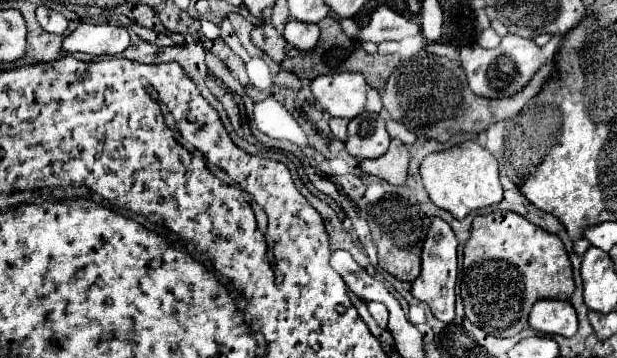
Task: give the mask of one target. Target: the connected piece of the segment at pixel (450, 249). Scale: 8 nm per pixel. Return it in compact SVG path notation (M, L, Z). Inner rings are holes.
M433 218L421 254L421 276L413 282L413 298L427 302L435 318L451 322L455 318L455 282L457 282L457 238L447 222Z

